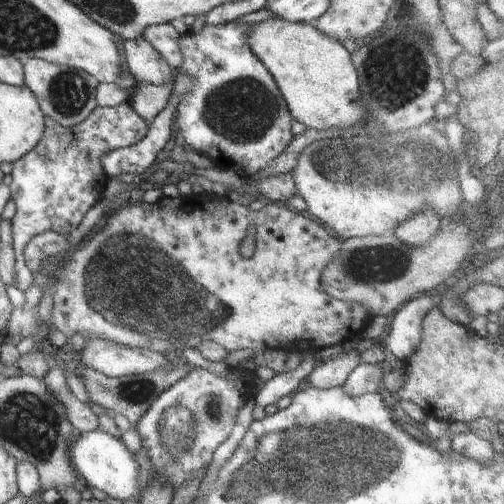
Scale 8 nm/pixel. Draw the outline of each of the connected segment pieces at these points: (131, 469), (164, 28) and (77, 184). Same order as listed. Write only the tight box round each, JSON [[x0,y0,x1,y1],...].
[[70,429,140,501],[143,23,182,70],[9,103,148,291]]

